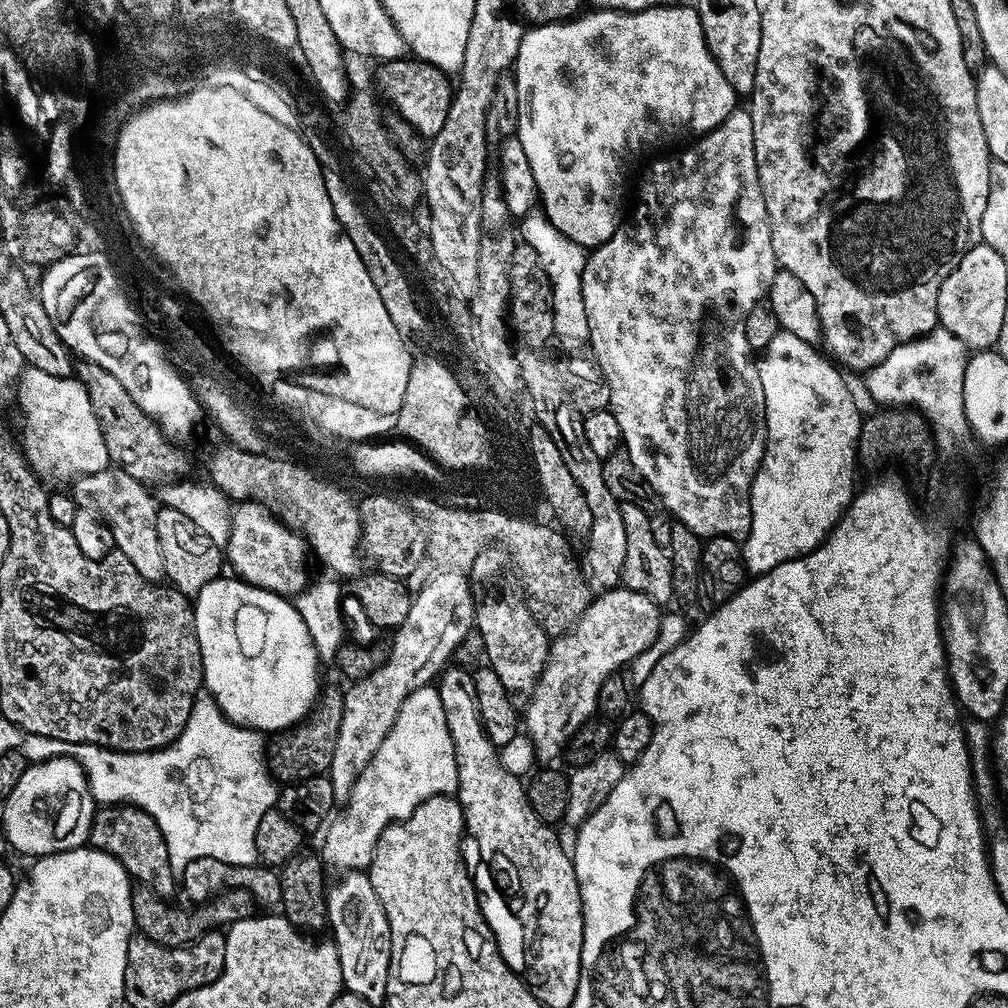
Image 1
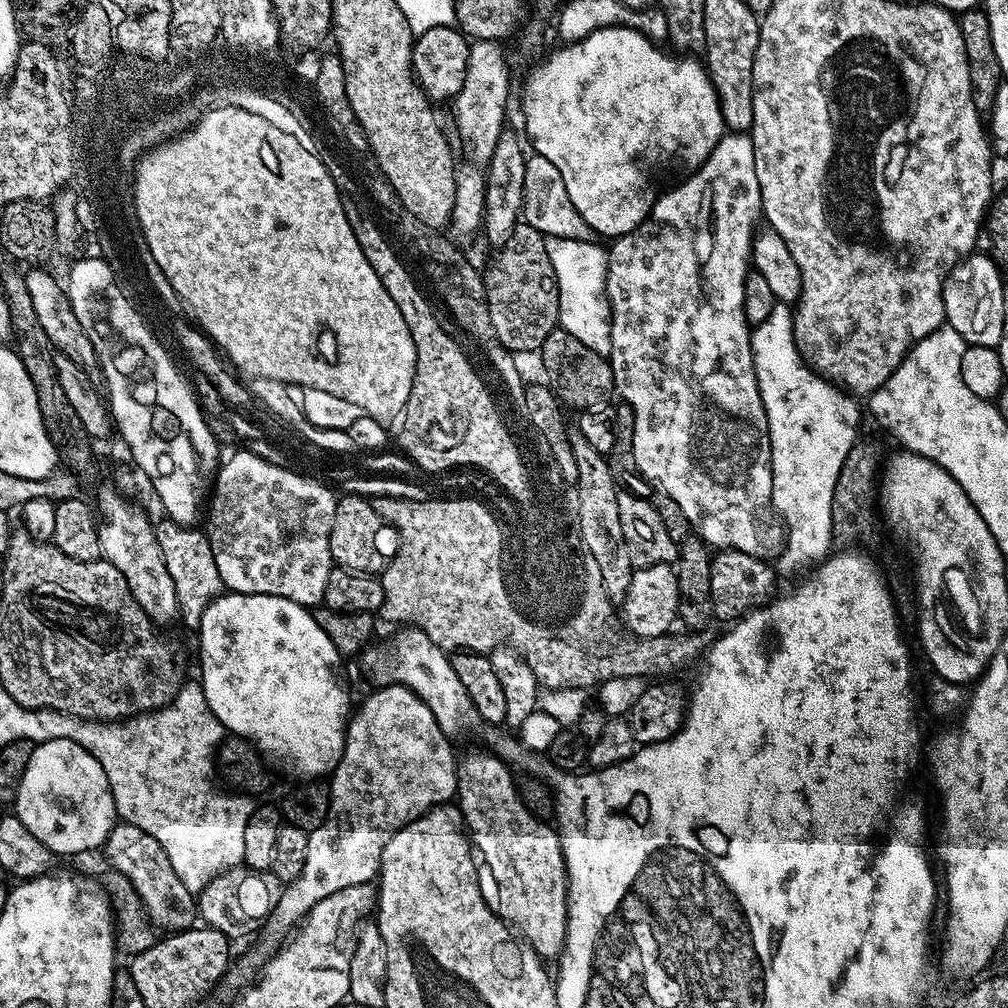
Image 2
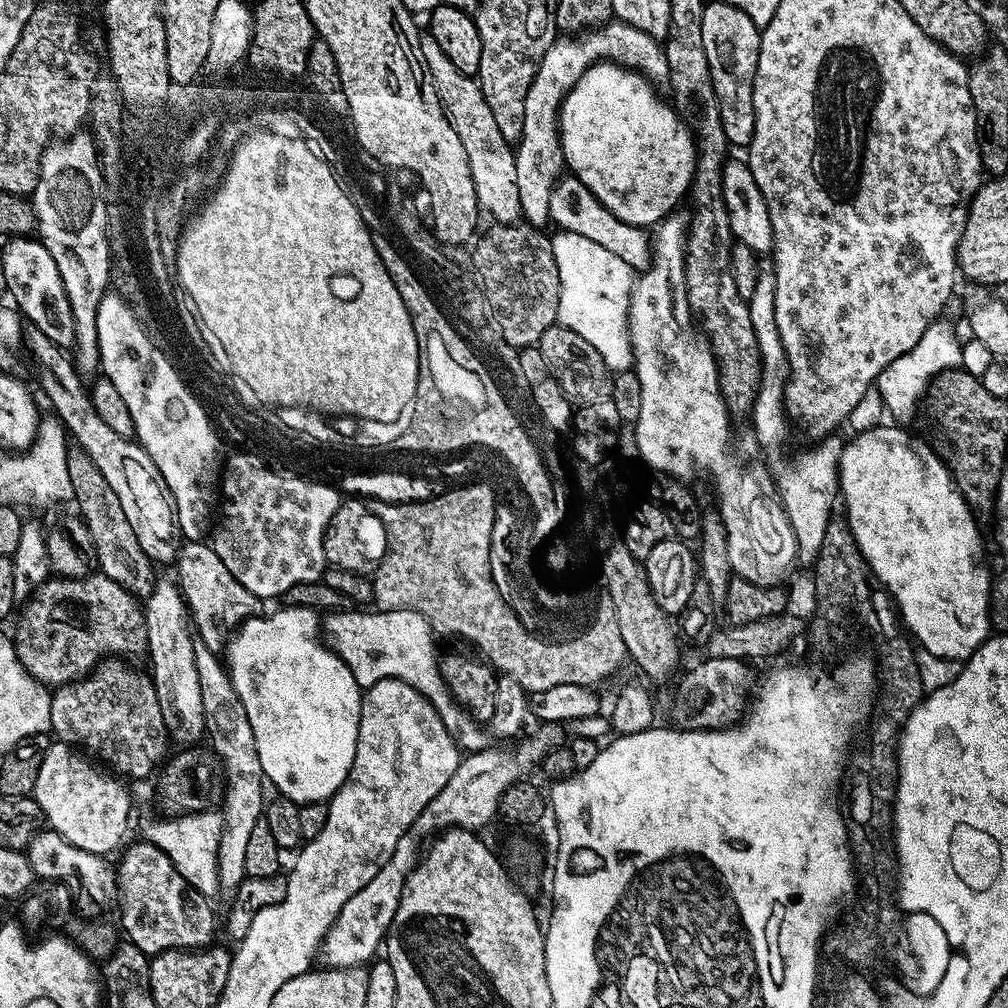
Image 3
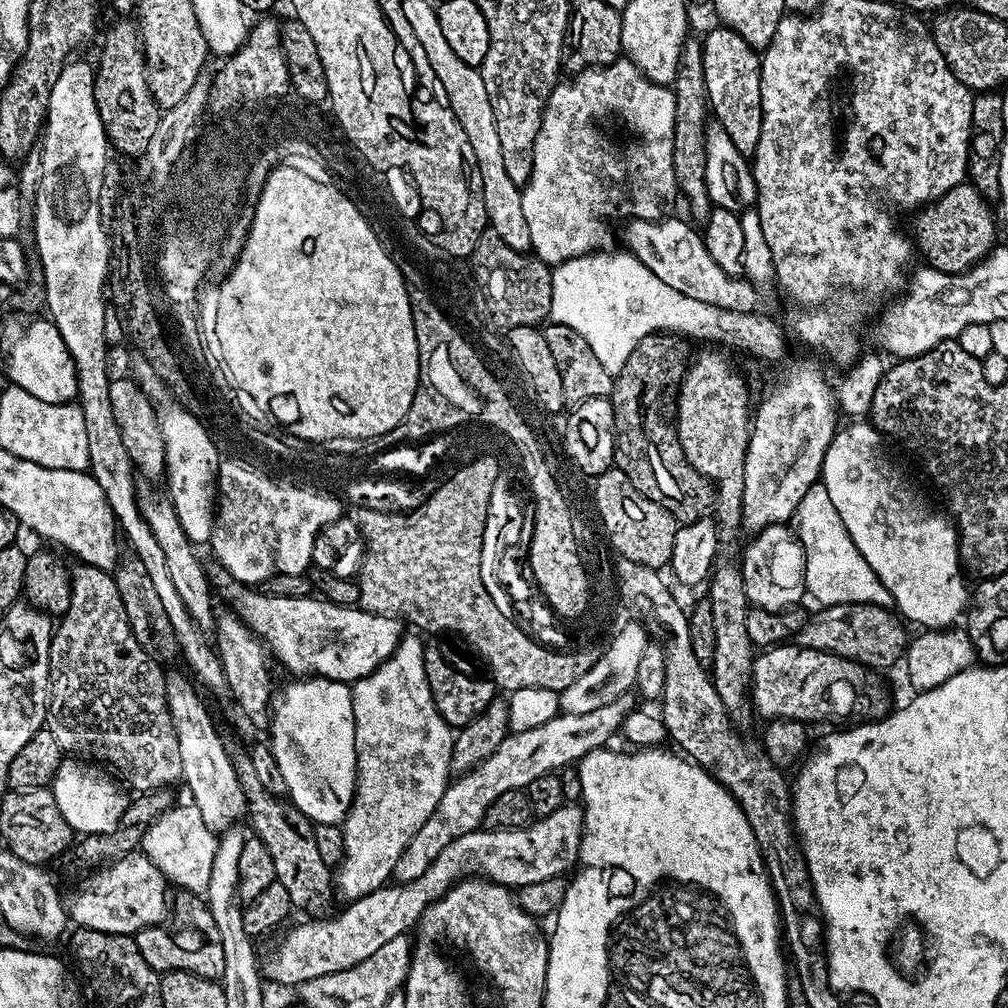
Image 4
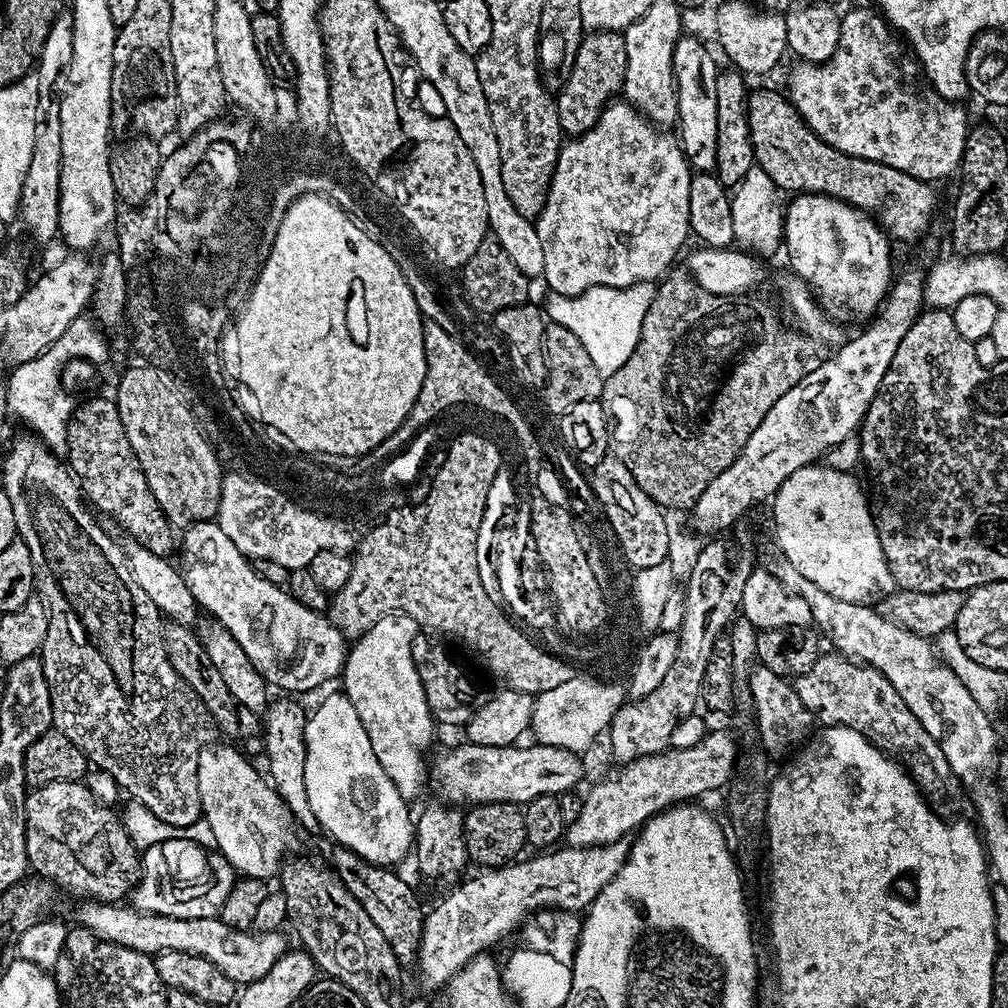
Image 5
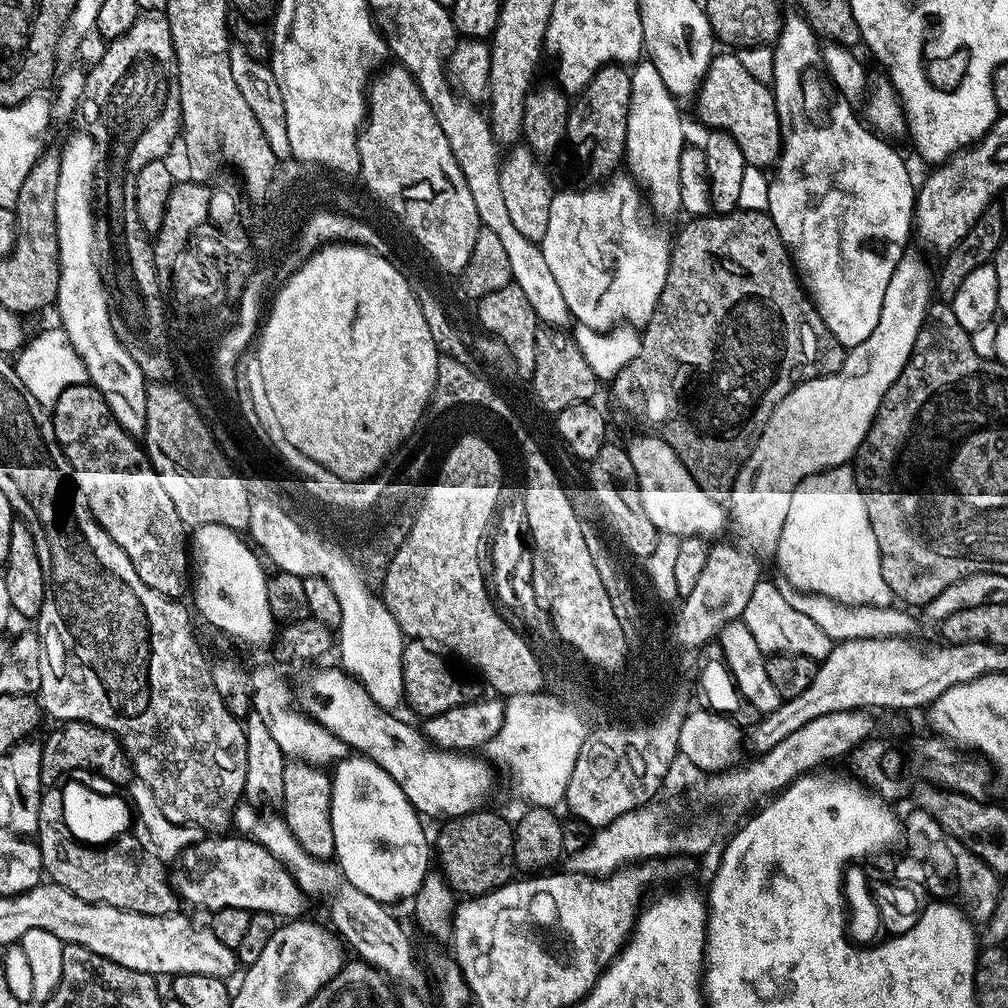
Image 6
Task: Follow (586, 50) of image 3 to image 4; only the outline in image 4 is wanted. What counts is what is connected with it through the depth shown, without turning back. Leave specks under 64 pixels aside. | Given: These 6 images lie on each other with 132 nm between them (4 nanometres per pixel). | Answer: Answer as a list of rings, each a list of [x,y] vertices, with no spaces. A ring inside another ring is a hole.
[[[627,58],[615,60],[613,64],[605,64],[598,68],[586,68],[575,73],[576,76],[569,84],[565,82],[557,83],[555,90],[548,99],[548,105],[544,107],[544,117],[542,118],[542,126],[540,133],[536,139],[534,148],[534,170],[530,174],[527,184],[523,185],[520,197],[522,198],[522,214],[526,214],[526,226],[530,226],[530,242],[532,243],[531,251],[536,259],[543,260],[549,266],[557,266],[573,260],[576,256],[582,256],[593,251],[592,248],[596,244],[596,223],[599,222],[600,216],[612,216],[620,207],[625,204],[625,217],[652,217],[660,218],[668,211],[675,200],[678,200],[678,189],[676,187],[676,179],[674,178],[674,118],[676,111],[674,110],[674,102],[676,101],[675,91],[671,87],[663,84],[655,84],[650,82],[638,70],[638,66],[634,66],[634,62]],[[603,116],[617,116],[630,131],[636,135],[636,141],[628,144],[625,148],[611,148],[604,141],[602,133],[596,129],[596,120],[600,120]]]

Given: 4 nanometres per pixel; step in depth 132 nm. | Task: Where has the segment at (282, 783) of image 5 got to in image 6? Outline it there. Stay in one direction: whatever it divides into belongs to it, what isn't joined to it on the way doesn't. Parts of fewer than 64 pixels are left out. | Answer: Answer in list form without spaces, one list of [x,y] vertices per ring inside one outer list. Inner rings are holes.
[[[289,759],[282,773],[283,789],[279,803],[284,806],[282,815],[289,830],[298,838],[302,850],[315,860],[332,860],[336,855],[334,826],[330,818],[332,805],[332,778],[323,767],[316,767],[304,761]]]

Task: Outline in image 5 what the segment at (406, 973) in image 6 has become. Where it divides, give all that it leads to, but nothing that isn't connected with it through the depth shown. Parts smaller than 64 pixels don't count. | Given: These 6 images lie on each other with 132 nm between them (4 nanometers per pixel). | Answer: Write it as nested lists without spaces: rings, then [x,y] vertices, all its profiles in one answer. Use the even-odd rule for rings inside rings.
[[[220,743],[201,748],[194,760],[202,818],[214,830],[219,855],[225,856],[241,877],[271,881],[288,856],[288,847],[296,840],[292,814],[239,747],[227,748]]]

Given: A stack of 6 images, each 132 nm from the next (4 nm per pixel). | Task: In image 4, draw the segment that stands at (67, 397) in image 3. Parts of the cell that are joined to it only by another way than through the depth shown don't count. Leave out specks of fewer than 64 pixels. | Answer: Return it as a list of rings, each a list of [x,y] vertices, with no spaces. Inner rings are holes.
[[[141,487],[138,492],[140,510],[144,515],[146,525],[149,526],[158,546],[162,546],[163,557],[166,558],[167,569],[170,572],[171,581],[178,590],[178,594],[185,603],[187,612],[191,614],[201,631],[210,632],[215,629],[216,609],[212,602],[213,587],[210,585],[210,576],[200,565],[200,556],[197,545],[186,538],[186,530],[182,530],[182,522],[178,522],[178,514],[174,510],[171,499],[159,496],[150,489]]]

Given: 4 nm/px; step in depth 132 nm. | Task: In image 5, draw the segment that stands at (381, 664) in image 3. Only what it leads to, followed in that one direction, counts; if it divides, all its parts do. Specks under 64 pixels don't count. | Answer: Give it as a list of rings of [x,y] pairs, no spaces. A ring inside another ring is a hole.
[[[197,522],[189,524],[184,532],[184,566],[182,573],[186,586],[193,592],[193,596],[199,607],[211,619],[216,620],[234,636],[235,642],[242,646],[246,657],[257,668],[264,679],[273,689],[285,688],[285,693],[300,694],[296,692],[308,692],[327,680],[332,680],[344,671],[346,659],[346,637],[332,625],[331,620],[323,612],[306,610],[302,602],[298,602],[283,587],[271,584],[264,576],[255,572],[253,565],[247,556],[244,556],[222,534],[219,523]]]

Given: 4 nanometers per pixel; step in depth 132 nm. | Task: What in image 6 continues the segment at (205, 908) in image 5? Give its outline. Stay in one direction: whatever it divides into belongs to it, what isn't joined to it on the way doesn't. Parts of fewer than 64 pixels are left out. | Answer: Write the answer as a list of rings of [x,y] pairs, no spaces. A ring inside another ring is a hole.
[[[239,834],[204,838],[183,853],[183,860],[180,884],[178,880],[179,895],[200,908],[268,912],[277,918],[300,918],[305,915],[306,894],[296,884],[288,868],[257,840]]]

